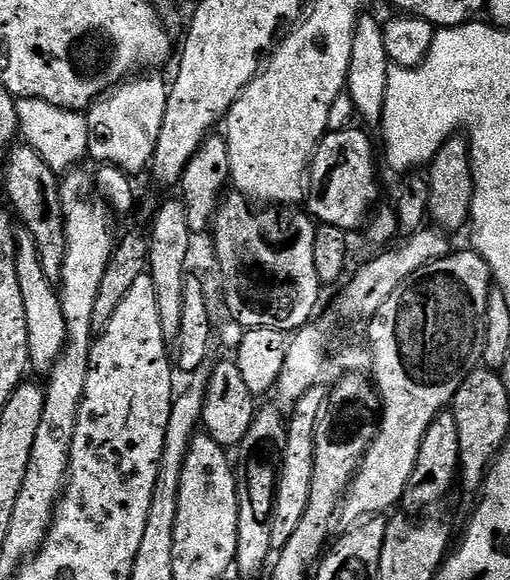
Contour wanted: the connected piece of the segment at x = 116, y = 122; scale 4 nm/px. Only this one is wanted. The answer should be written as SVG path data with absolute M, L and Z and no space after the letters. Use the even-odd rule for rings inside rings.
M142 74L127 79L98 97L85 113L89 159L114 164L131 174L142 172L145 168L147 171L154 158L156 138L160 138L160 126L164 126L164 110L168 106L169 93L167 81L162 81L158 74Z

